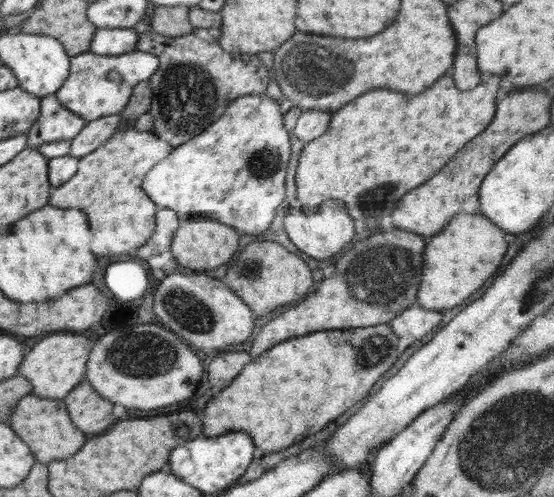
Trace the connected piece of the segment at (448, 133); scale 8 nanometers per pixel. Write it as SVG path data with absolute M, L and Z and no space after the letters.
M449 72L417 96L373 90L355 98L347 108L343 106L333 114L321 138L302 149L296 168L298 206L309 211L309 206L319 206L319 200L339 199L345 202L353 220L361 222L371 214L383 218L385 206L395 206L403 194L435 176L457 150L487 129L495 114L497 90L499 76L491 76L477 88L459 92Z

